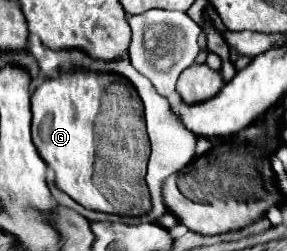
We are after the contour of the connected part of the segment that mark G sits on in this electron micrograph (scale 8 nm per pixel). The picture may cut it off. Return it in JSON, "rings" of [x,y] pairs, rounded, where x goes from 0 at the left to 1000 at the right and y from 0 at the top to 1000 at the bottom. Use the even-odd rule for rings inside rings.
{"rings":[[[247,287],[157,319],[108,382],[108,438],[115,438],[108,542],[129,614],[185,677],[192,733],[233,781],[247,781],[289,829],[366,853],[408,853],[394,845],[380,765],[352,765],[352,749],[338,749],[324,725],[324,637],[331,637],[324,494],[338,494],[338,446],[352,422],[359,367],[366,367],[366,295]]]}

